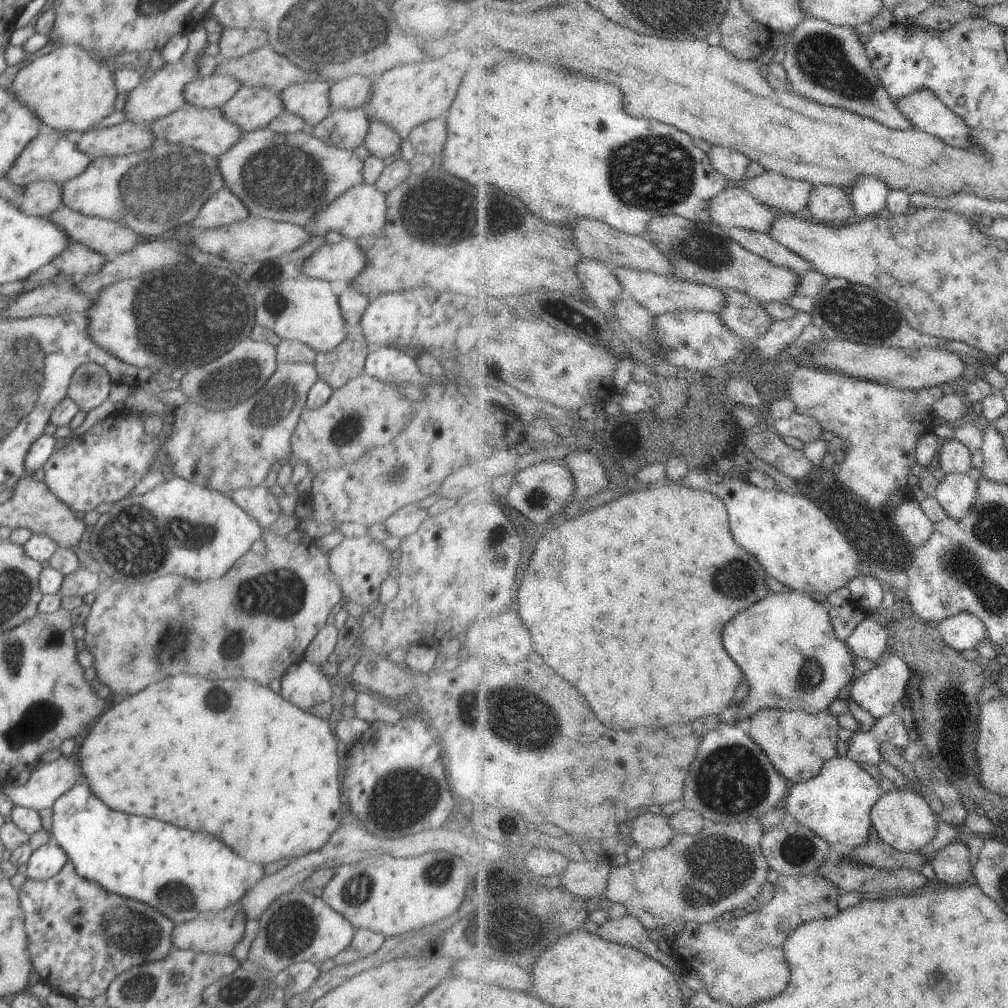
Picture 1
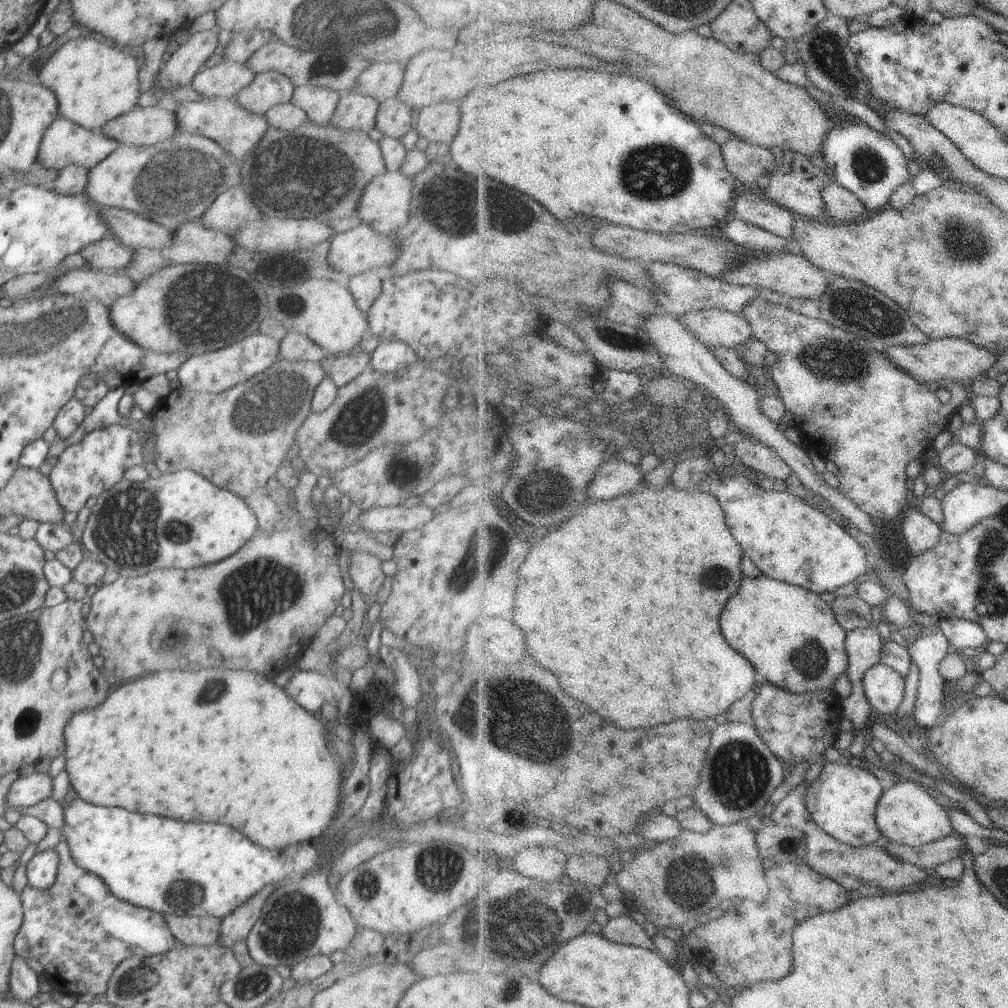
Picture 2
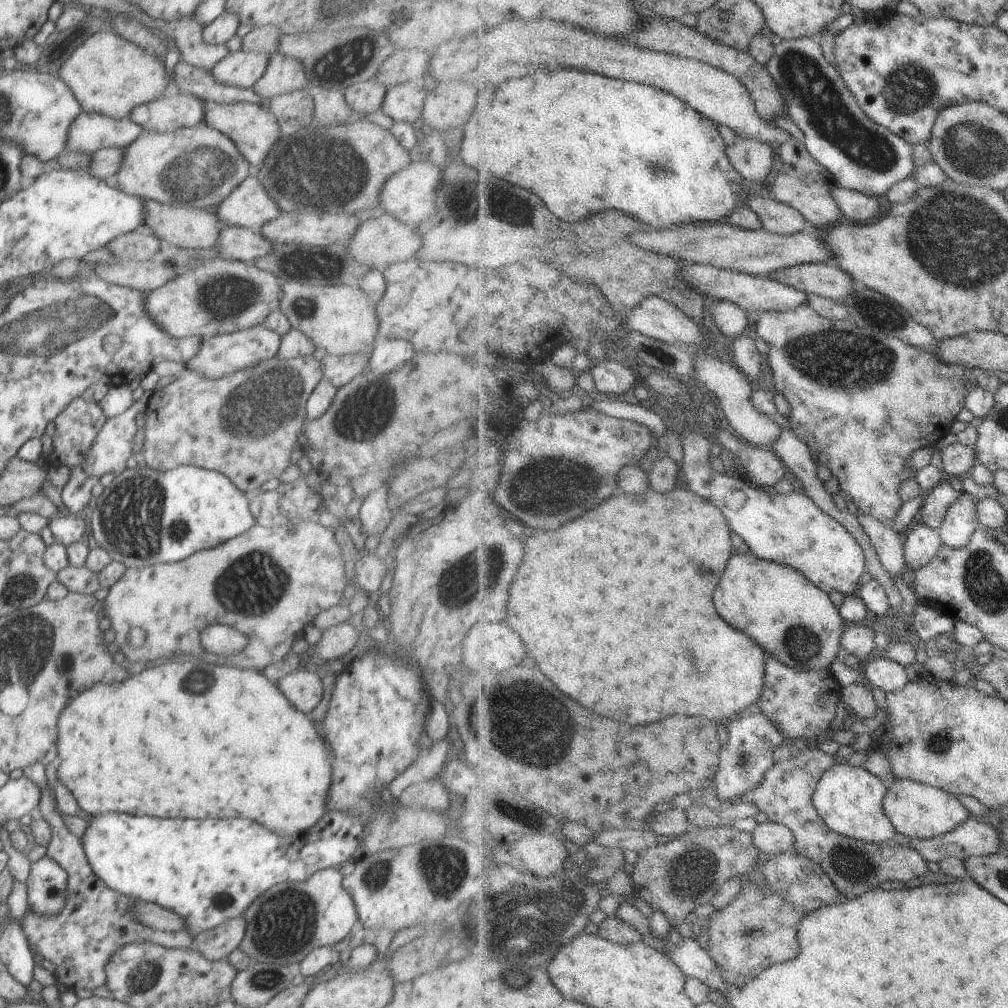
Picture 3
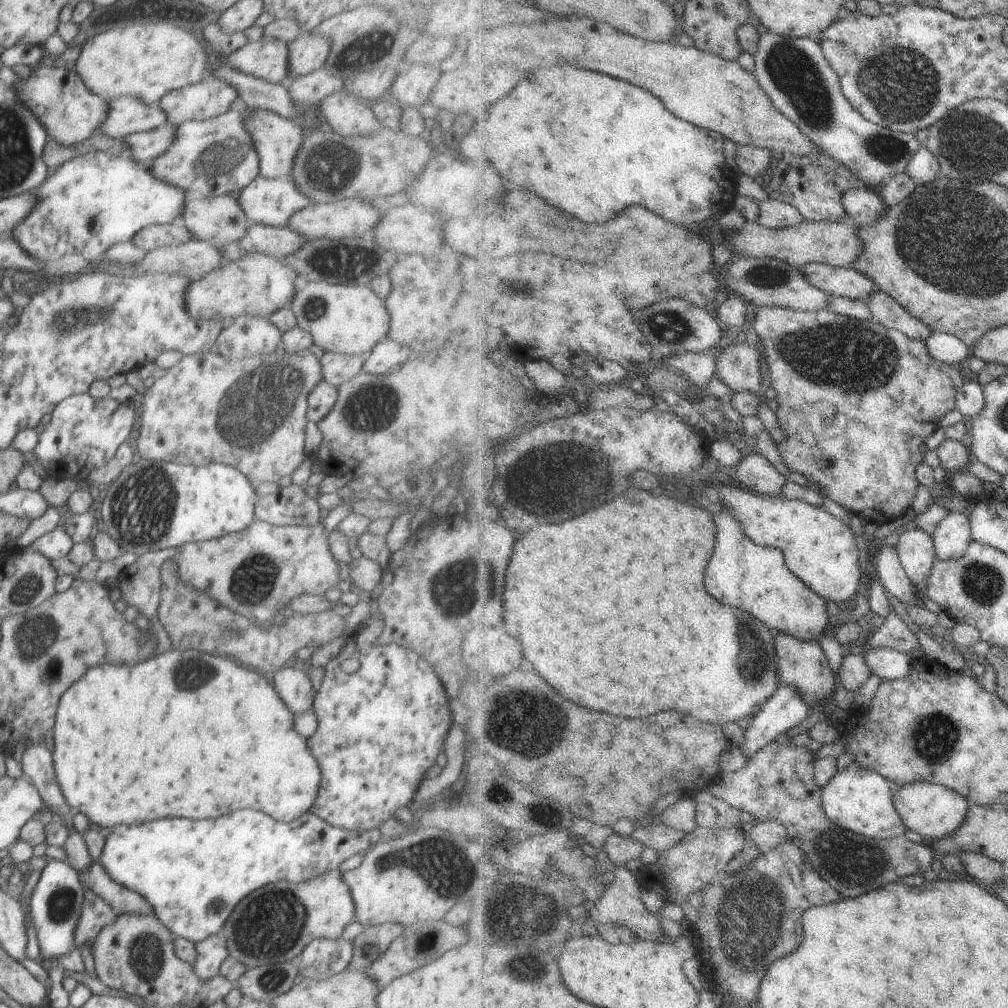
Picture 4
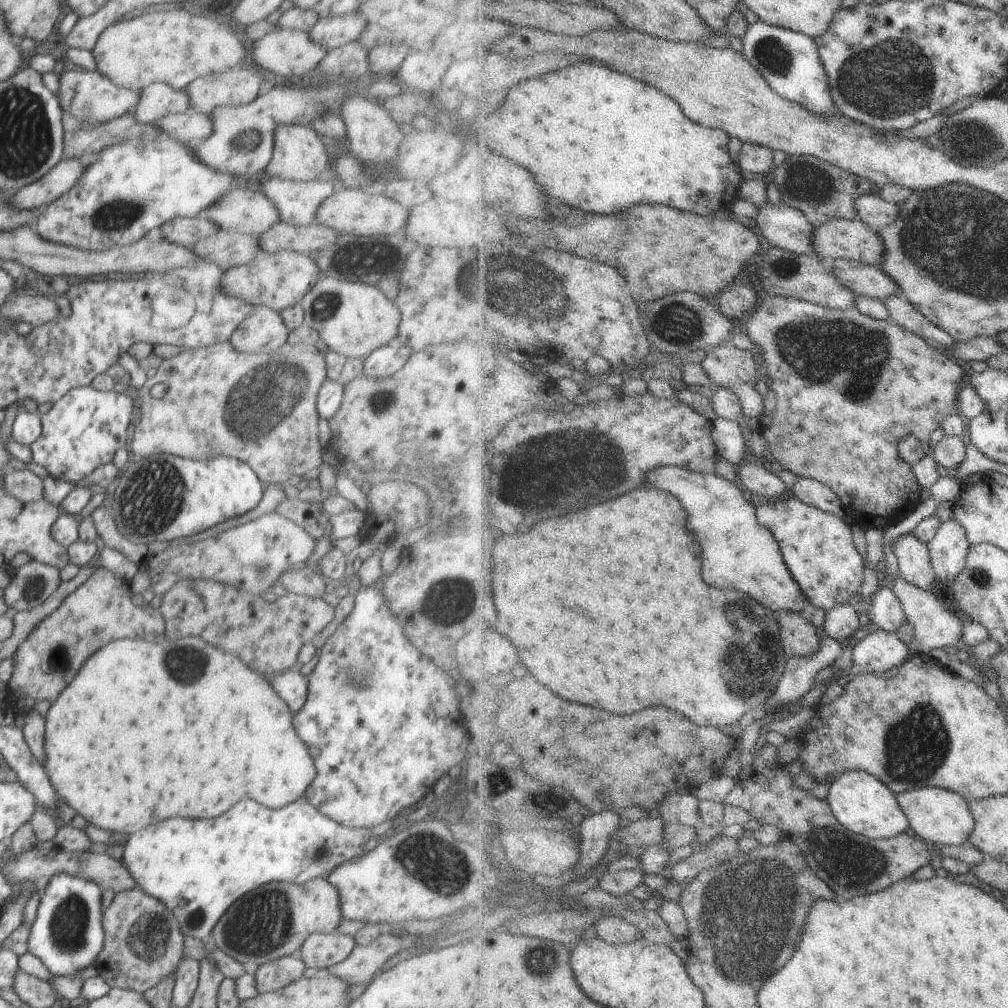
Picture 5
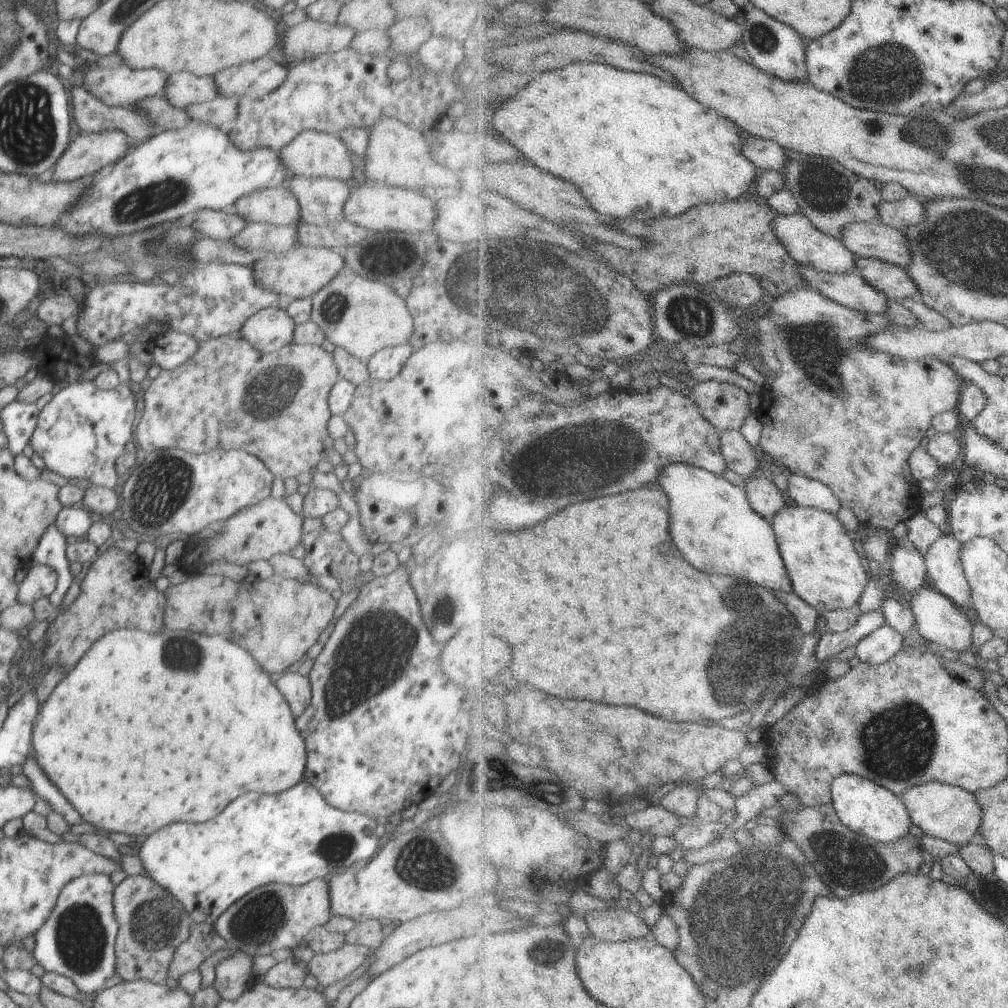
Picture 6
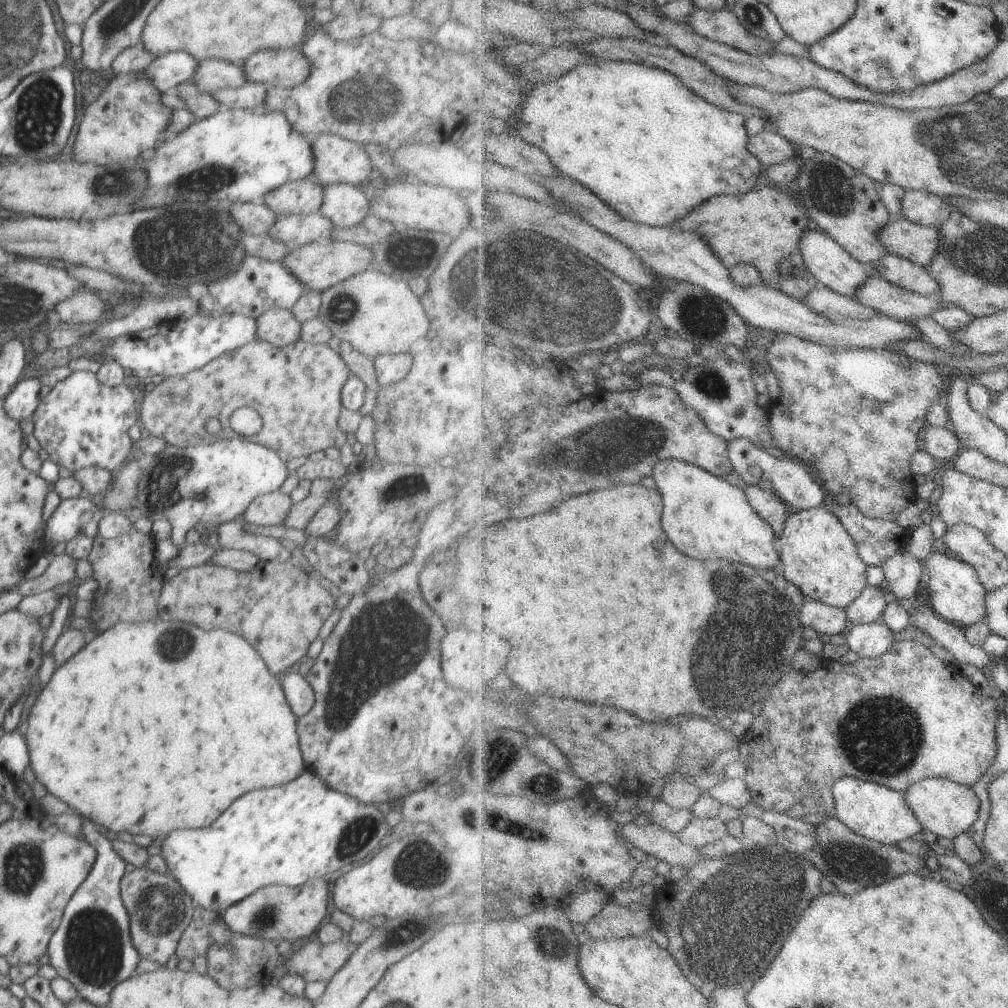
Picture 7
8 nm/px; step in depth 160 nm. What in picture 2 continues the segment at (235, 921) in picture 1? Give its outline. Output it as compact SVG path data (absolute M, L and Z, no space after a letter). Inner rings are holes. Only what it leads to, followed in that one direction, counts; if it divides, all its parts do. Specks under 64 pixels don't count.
M167 916L167 925L179 945L207 947L219 940L222 918L215 916Z

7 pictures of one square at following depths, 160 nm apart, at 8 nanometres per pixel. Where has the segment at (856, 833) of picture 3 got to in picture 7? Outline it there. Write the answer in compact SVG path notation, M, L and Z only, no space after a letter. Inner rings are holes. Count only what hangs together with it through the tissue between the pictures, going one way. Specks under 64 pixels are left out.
M844 778L834 786L837 800L836 814L861 835L870 837L887 845L904 845L913 836L922 835L919 816L912 810L908 802L907 793L897 791L888 785L858 780L858 778Z

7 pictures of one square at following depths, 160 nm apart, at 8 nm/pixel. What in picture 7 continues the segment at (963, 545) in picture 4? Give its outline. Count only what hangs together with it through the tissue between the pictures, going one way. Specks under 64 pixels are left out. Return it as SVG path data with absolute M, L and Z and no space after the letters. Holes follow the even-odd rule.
M940 544L925 558L924 566L929 576L927 600L936 614L966 627L984 620L987 594L974 567L950 554Z

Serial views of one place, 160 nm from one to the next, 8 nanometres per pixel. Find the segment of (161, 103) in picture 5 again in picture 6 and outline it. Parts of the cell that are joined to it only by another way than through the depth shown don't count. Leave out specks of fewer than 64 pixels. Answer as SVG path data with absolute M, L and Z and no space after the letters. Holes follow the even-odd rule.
M189 72L167 76L163 92L174 107L187 108L211 101L218 96L217 86L212 77L197 77Z

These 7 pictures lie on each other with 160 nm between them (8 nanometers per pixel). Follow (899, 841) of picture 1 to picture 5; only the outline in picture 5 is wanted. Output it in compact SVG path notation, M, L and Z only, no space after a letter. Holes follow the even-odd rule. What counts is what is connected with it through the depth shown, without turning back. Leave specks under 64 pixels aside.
M923 787L901 793L899 802L910 818L912 828L921 840L933 844L956 845L966 844L972 831L975 830L975 817L970 804L960 793L942 787Z

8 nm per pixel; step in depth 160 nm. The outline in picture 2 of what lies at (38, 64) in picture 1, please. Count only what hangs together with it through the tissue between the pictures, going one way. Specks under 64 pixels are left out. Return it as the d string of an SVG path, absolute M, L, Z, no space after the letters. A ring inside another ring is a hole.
M85 34L62 44L38 72L38 80L54 93L59 106L59 116L86 130L100 130L107 122L135 108L140 96L138 70L140 65L130 51L116 47L112 42Z

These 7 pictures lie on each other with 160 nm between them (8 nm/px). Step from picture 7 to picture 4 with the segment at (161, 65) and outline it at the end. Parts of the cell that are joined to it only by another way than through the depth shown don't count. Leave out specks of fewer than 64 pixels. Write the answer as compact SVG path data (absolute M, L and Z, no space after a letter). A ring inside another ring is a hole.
M38 66L28 78L15 80L16 96L29 108L47 135L60 146L81 147L95 141L100 123L108 114L108 101L91 93L69 66Z

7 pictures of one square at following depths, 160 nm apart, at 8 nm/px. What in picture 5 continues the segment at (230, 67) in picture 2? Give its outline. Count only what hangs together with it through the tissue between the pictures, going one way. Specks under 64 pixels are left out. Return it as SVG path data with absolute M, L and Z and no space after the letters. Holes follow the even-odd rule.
M278 28L263 38L253 40L250 43L250 49L252 50L254 64L258 64L262 71L269 75L274 73L278 76L284 76L284 78L290 78L290 81L299 81L302 76L310 74L328 54L328 50L324 46L318 46L310 40L308 33L292 28Z

